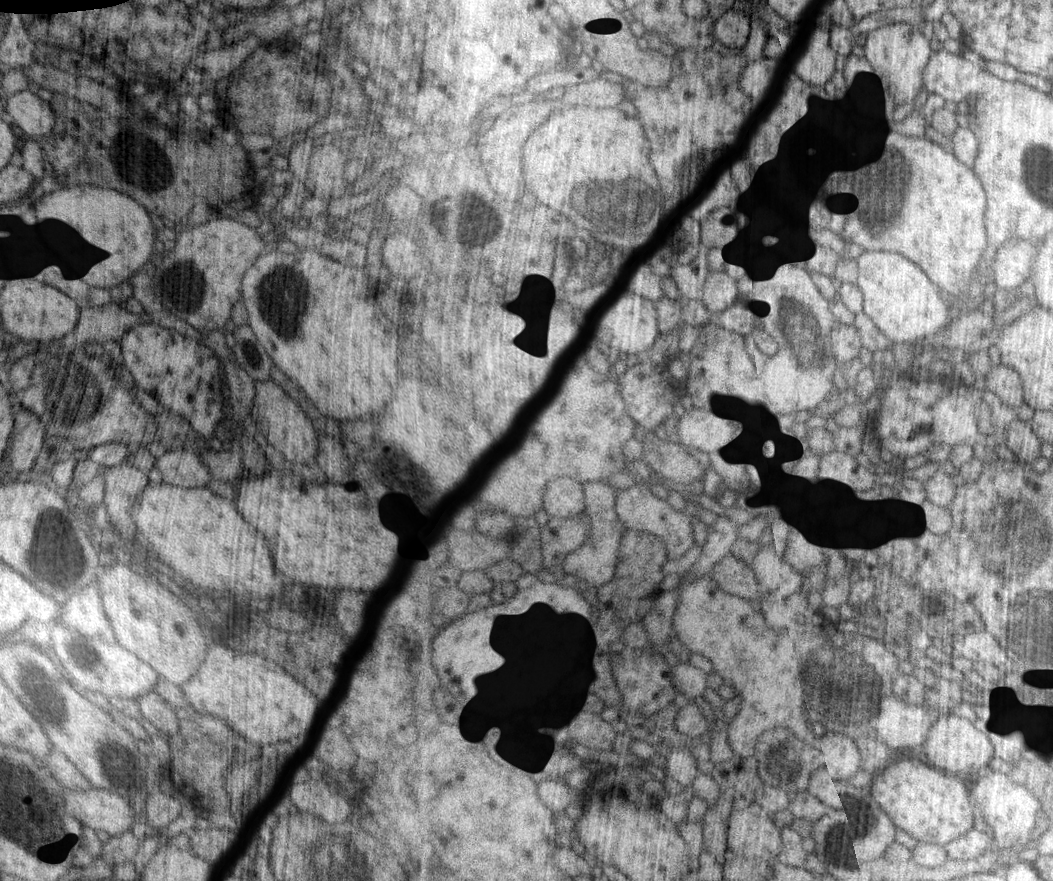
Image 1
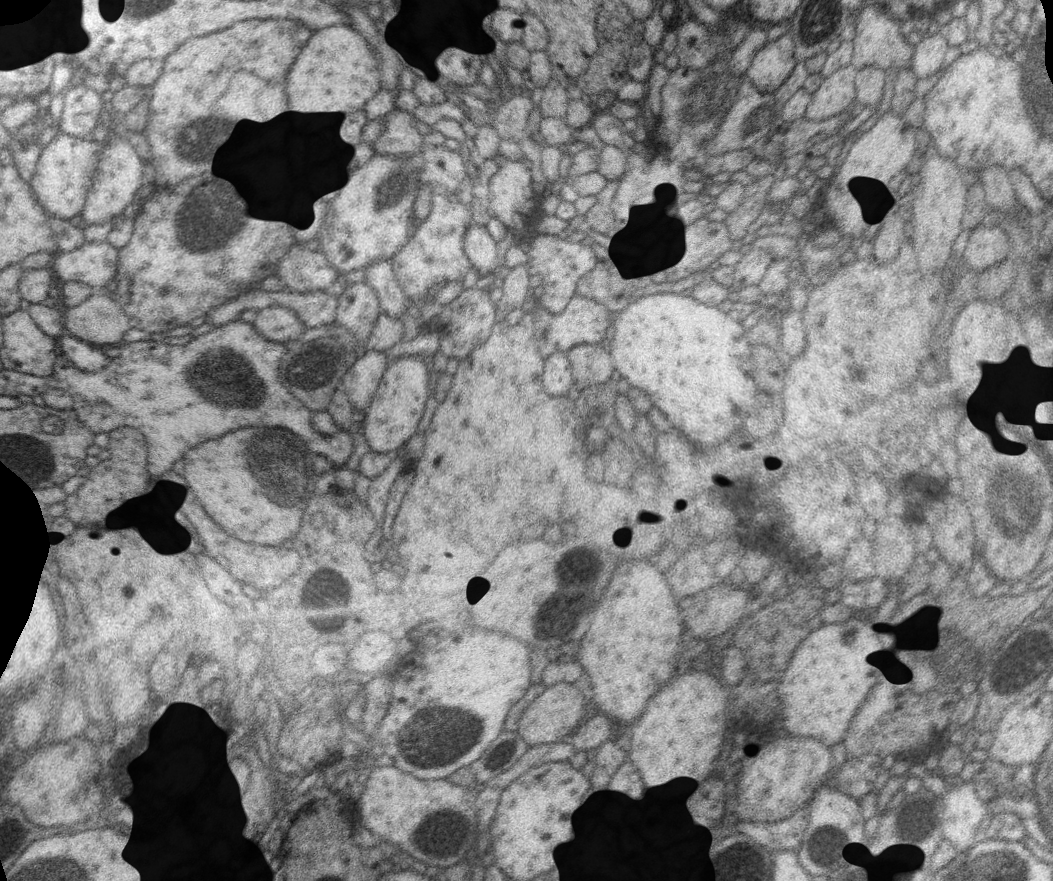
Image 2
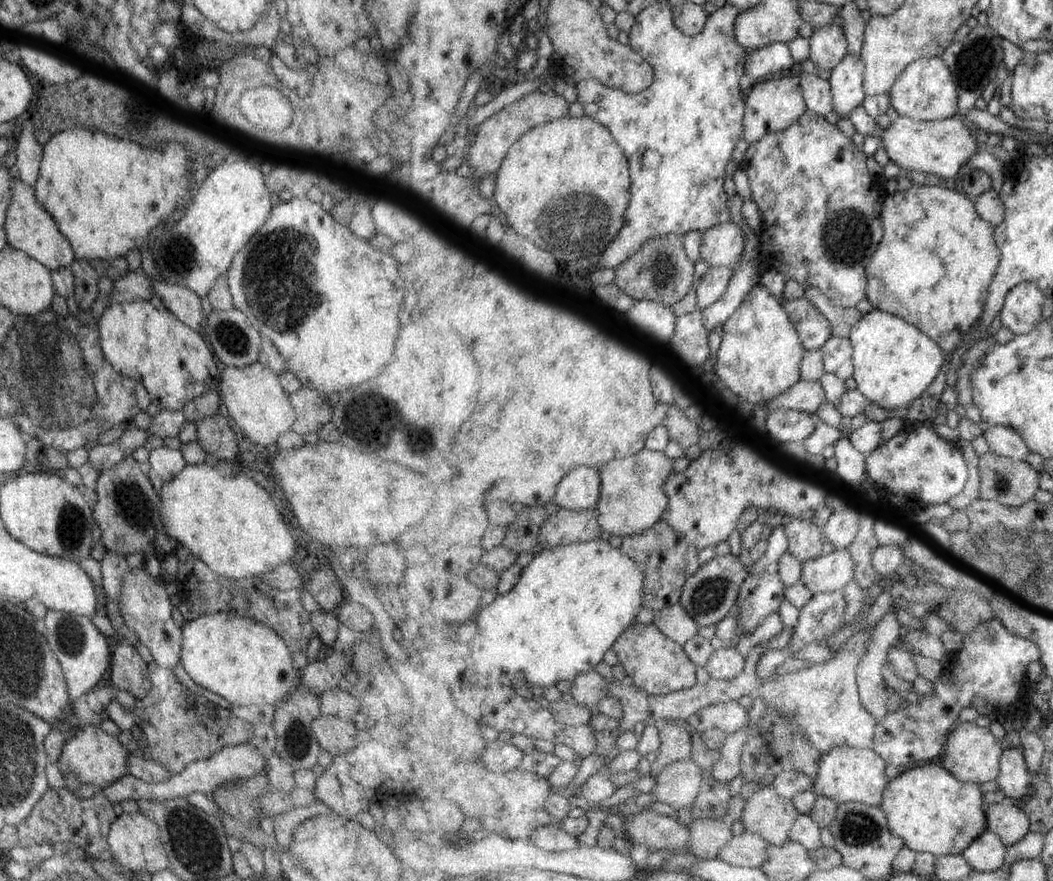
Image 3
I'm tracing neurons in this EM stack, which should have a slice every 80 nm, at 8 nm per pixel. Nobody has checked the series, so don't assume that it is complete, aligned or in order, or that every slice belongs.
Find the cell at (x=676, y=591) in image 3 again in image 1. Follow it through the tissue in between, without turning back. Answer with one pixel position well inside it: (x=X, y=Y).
(x=627, y=599)

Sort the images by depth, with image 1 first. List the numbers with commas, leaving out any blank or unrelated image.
1, 2, 3

